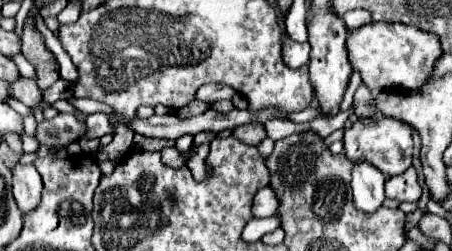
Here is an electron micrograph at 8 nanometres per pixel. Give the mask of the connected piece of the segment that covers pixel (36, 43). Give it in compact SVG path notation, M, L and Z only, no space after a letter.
M27 16L25 28L23 28L23 40L21 40L21 50L23 56L33 64L37 72L37 86L47 90L55 80L59 80L59 66L53 58L53 54L45 48L41 32L35 28L35 18Z

